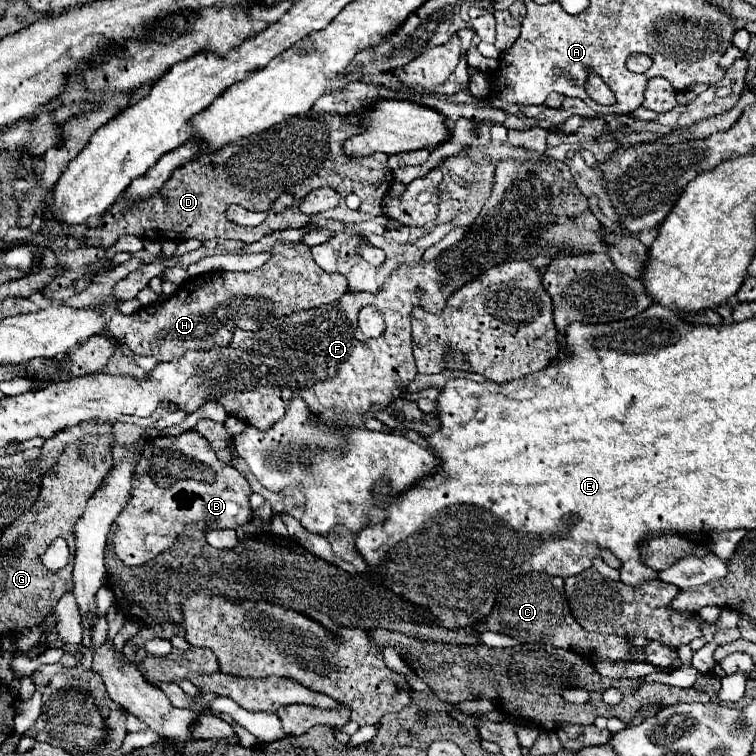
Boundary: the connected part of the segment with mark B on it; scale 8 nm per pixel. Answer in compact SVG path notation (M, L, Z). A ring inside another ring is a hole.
M196 431L182 433L178 437L156 437L146 441L142 449L142 457L136 465L136 473L132 479L132 501L116 519L116 533L114 533L114 553L126 565L144 565L146 561L154 559L158 553L172 547L172 543L188 529L198 531L212 531L212 529L238 529L240 525L248 523L252 517L250 509L250 495L252 489L248 481L234 469L218 461L214 449L202 435Z

